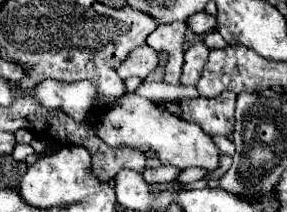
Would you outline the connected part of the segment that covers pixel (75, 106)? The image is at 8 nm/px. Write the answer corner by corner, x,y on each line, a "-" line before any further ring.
46,79
34,87
32,99
44,109
60,109
74,121
90,123
96,135
110,147
132,147
142,151
144,155
160,159
162,165
174,165
178,169
204,167
208,171
214,171
218,167
220,151
210,135
206,135
196,123
182,121
136,93
124,93
114,103
102,103
98,99
98,89
86,79
74,83

